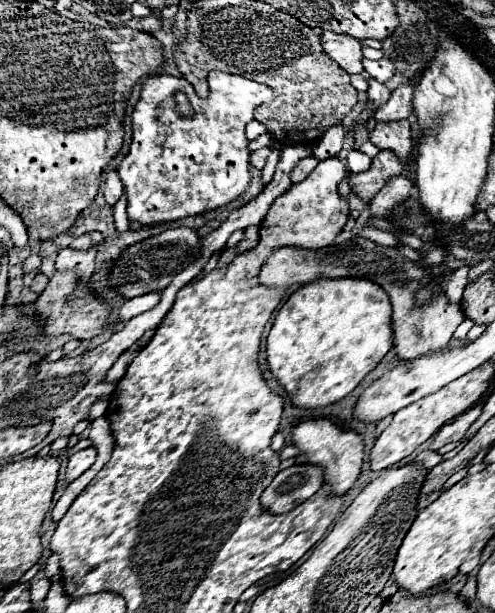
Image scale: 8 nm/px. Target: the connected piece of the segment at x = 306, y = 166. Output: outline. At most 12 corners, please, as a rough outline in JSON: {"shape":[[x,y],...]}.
{"shape":[[312,155],[300,159],[292,169],[292,183],[314,171],[318,159]]}

